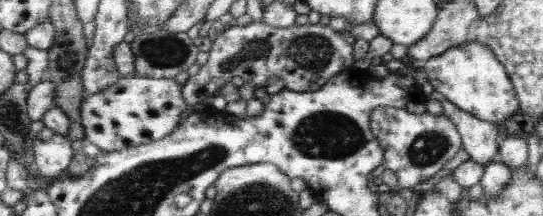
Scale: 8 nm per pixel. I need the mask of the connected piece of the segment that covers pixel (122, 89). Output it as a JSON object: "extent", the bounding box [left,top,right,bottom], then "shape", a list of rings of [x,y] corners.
{"extent":[81,76,189,153],"shape":[[[125,76],[111,84],[106,91],[87,94],[83,100],[81,124],[84,138],[108,153],[148,144],[171,135],[189,113],[189,108],[183,95],[183,86],[176,80]]]}

